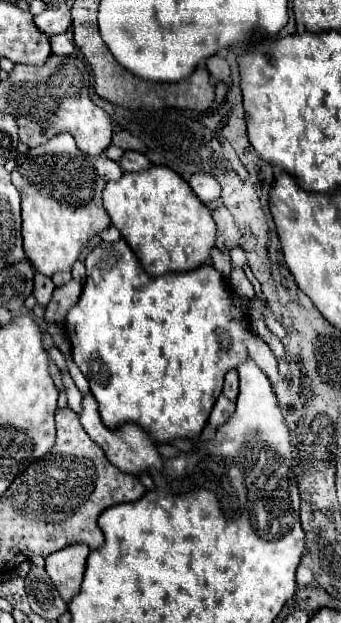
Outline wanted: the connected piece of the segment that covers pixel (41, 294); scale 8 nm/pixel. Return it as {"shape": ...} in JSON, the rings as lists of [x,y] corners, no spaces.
{"shape":[[[37,272],[35,274],[35,290],[33,290],[33,296],[37,298],[37,302],[43,304],[43,306],[47,306],[49,300],[51,300],[53,290],[55,290],[55,286],[53,286],[51,278],[47,278],[47,276],[43,276],[43,274]]]}

